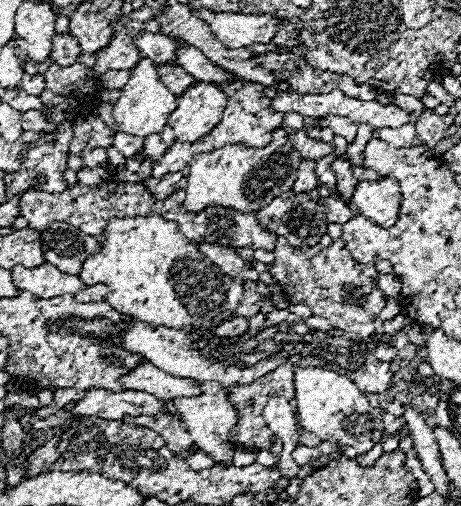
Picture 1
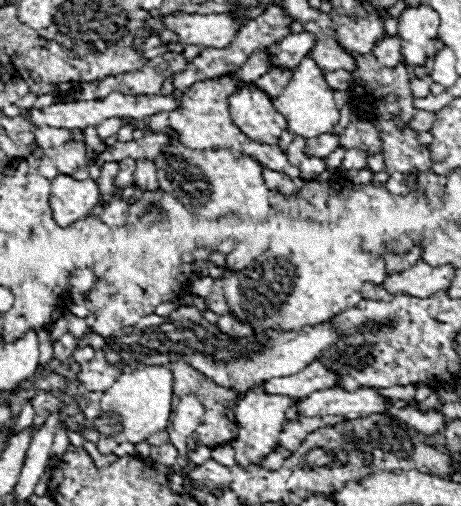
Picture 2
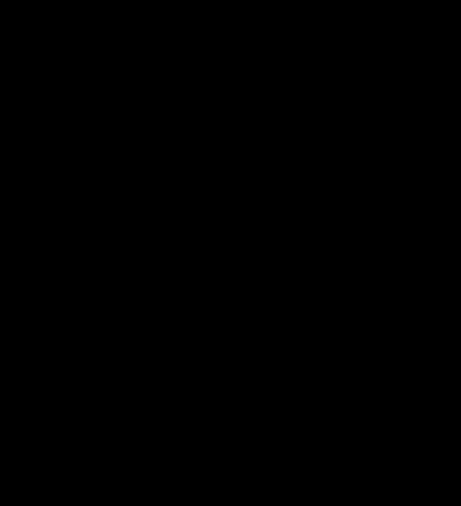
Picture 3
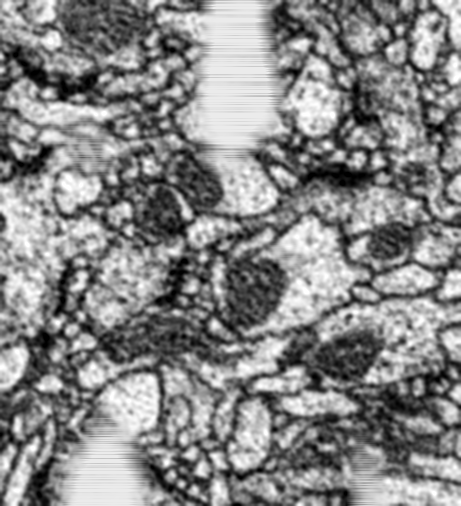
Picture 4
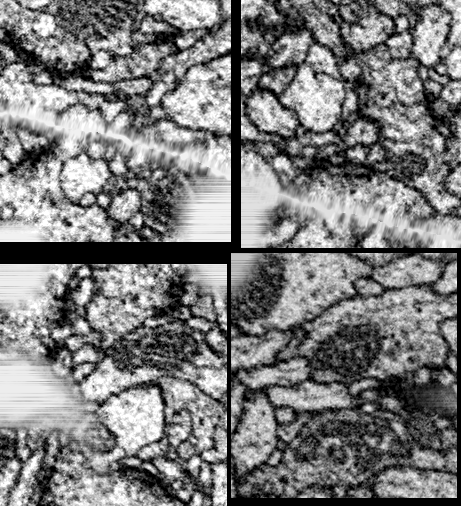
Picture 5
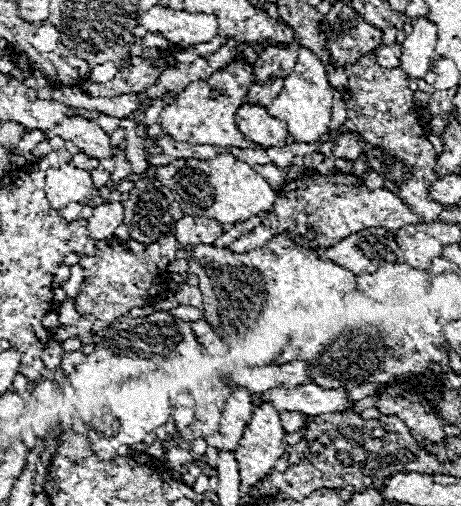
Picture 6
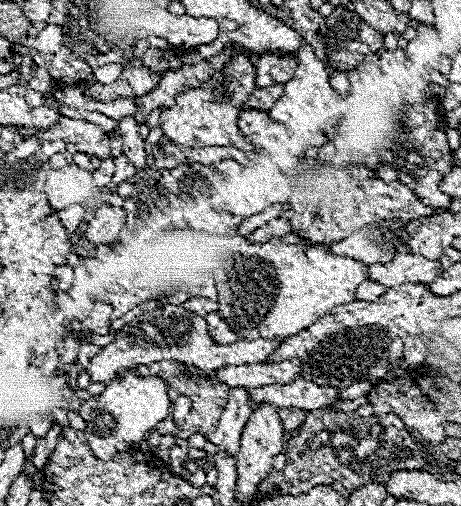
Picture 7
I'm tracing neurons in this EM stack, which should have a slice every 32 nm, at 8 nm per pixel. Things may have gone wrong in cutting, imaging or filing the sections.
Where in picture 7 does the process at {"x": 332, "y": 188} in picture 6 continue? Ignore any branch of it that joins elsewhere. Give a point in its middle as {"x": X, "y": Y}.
{"x": 351, "y": 198}

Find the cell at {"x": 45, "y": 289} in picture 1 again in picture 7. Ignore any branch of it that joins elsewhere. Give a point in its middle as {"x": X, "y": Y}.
{"x": 404, "y": 269}

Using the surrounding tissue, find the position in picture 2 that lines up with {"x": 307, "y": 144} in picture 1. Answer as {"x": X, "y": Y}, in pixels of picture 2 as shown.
{"x": 145, "y": 145}

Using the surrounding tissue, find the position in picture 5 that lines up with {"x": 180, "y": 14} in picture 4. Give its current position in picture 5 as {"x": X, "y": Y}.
{"x": 172, "y": 0}

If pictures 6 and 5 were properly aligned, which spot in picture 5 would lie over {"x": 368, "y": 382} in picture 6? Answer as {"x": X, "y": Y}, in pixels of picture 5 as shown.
{"x": 363, "y": 377}

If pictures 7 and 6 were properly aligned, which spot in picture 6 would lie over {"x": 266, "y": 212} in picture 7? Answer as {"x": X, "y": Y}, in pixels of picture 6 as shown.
{"x": 252, "y": 219}

